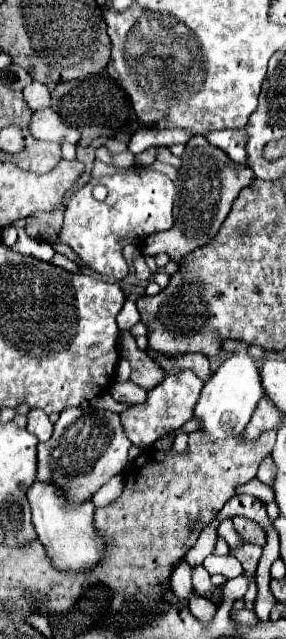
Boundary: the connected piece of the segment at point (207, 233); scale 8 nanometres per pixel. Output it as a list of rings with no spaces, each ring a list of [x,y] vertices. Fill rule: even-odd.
[[[203,142],[203,146],[197,146],[195,150],[189,148],[189,152],[181,156],[181,160],[183,160],[183,166],[179,170],[181,186],[177,186],[177,192],[179,192],[177,210],[173,212],[175,226],[173,230],[165,230],[165,234],[153,234],[153,238],[149,238],[149,242],[145,242],[145,248],[143,248],[143,254],[149,254],[149,256],[165,252],[171,256],[175,264],[181,264],[189,252],[209,244],[217,236],[221,224],[231,212],[235,198],[239,196],[243,188],[251,184],[251,178],[253,178],[253,170],[249,170],[247,166],[233,164],[227,156],[219,152],[213,154],[207,142]]]

